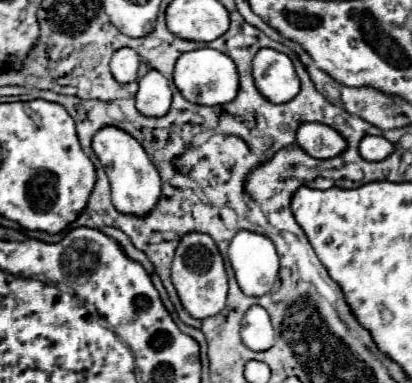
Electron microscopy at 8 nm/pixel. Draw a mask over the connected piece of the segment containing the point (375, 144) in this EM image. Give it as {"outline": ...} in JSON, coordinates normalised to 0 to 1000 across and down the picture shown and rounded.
{"outline":[[[888,352],[869,379],[869,399],[888,420],[927,420],[932,410],[942,410],[942,399],[951,399],[951,389],[956,379],[947,368],[908,352]]]}

